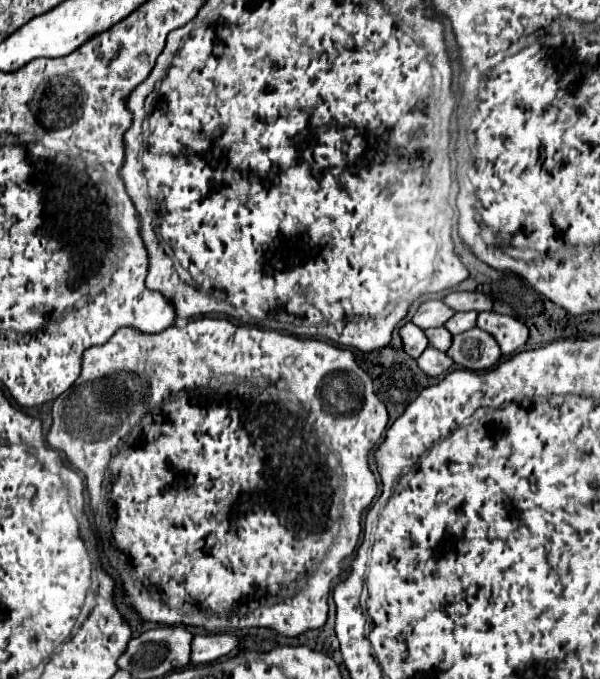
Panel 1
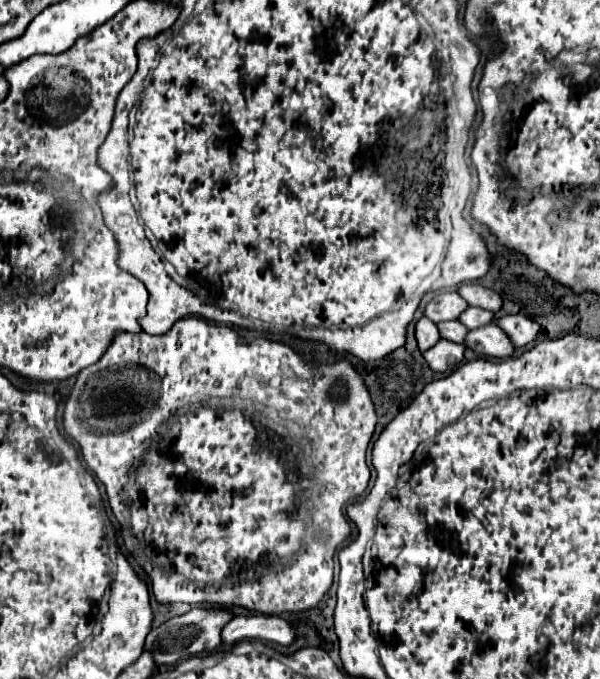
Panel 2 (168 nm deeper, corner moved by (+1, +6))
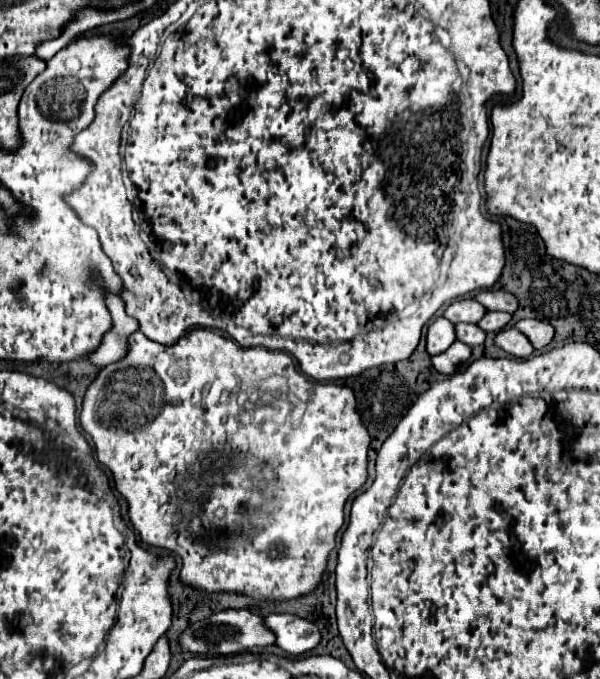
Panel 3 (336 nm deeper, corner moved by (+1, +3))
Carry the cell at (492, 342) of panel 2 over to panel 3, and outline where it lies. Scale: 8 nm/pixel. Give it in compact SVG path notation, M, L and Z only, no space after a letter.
M513 327L501 329L497 333L497 337L495 337L495 345L499 349L503 349L505 353L509 353L513 357L519 357L519 359L525 359L525 357L529 357L533 353L533 347L527 341L527 337L523 333L515 331Z

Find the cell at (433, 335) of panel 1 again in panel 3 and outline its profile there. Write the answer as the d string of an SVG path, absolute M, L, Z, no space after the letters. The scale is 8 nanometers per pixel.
M457 323L455 325L455 335L461 343L475 347L485 341L485 331L481 331L477 325L467 325L467 323Z

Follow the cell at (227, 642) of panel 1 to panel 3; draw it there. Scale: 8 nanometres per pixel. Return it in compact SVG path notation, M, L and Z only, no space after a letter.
M267 615L263 625L275 635L275 645L289 655L303 655L319 641L319 629L297 615Z

